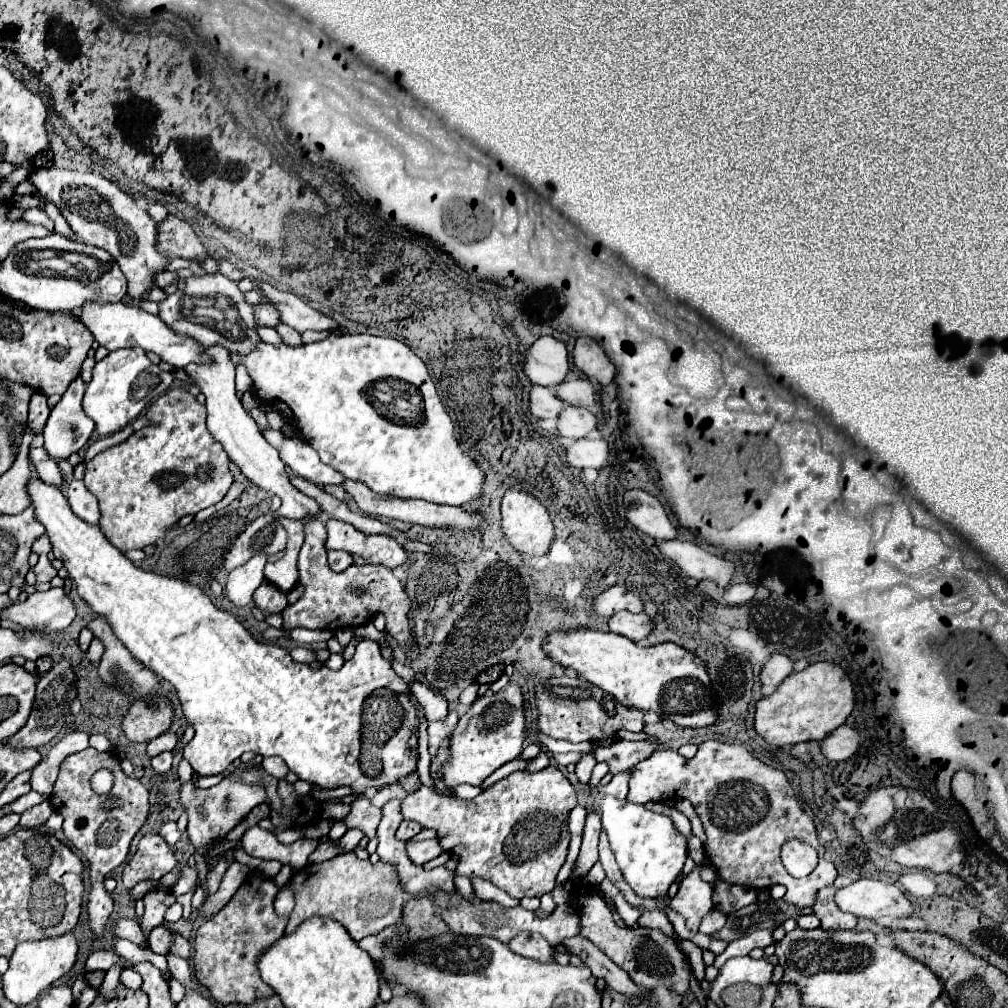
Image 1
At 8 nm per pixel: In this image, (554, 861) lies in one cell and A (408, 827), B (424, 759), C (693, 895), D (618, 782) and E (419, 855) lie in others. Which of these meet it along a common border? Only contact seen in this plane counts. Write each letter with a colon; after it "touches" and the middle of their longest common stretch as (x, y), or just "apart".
A: touches (415, 822)
B: touches (428, 786)
C: apart
D: apart
E: touches (441, 845)

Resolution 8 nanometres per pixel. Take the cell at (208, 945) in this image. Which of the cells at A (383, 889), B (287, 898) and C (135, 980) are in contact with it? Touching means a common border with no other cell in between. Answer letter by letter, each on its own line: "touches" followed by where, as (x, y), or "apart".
A: touches (287, 923)
B: touches (274, 906)
C: apart

